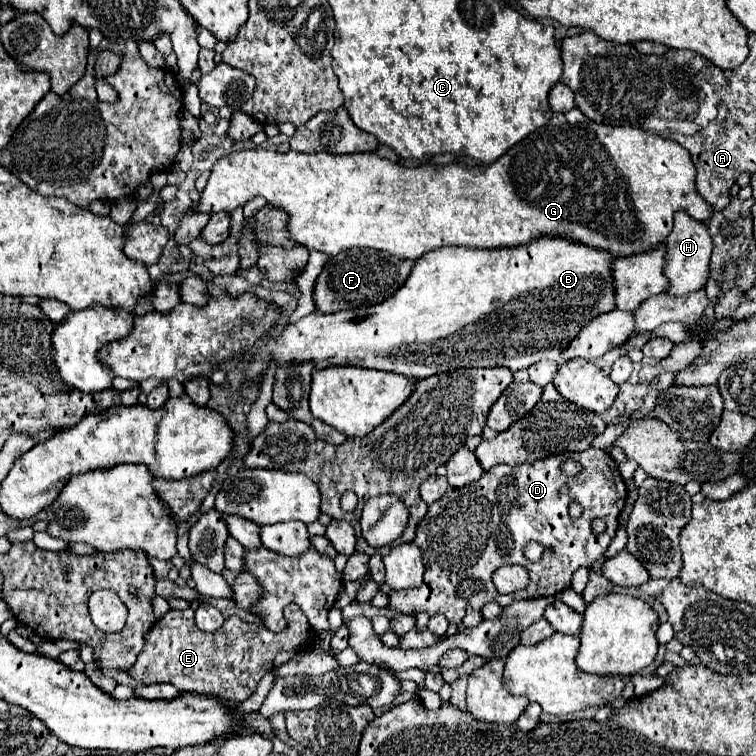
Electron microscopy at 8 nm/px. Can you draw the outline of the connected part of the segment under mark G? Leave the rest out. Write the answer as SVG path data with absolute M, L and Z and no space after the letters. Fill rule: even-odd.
M574 108L566 114L554 114L542 128L526 136L494 164L480 168L466 164L408 168L372 152L302 154L288 150L280 154L266 148L230 152L212 166L210 180L192 212L210 214L222 210L232 214L238 206L262 196L268 206L288 214L286 228L290 240L328 256L350 248L374 248L398 258L418 260L440 246L498 248L518 246L540 236L564 236L610 250L616 256L628 256L646 252L662 242L672 230L676 210L684 208L692 218L702 222L712 216L712 206L694 188L695 179L690 154L678 142L632 126L598 124Z

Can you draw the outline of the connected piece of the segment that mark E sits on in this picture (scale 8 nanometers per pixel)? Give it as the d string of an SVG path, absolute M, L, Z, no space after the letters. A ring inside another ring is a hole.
M296 604L288 605L285 610L288 626L282 632L270 632L264 624L250 624L238 616L226 618L220 630L202 632L194 624L194 610L170 610L164 618L152 626L146 634L146 644L130 670L130 676L144 684L168 682L180 692L200 692L222 696L230 702L244 702L256 690L258 680L272 670L272 662L282 650L302 648L314 638L312 628L304 612Z

